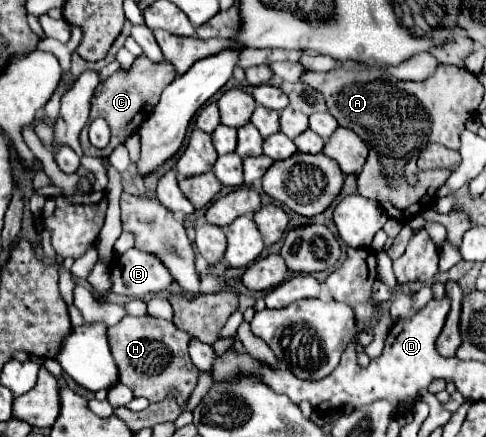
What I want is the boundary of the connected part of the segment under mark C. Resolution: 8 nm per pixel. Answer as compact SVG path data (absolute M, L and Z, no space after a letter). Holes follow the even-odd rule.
M146 55L138 57L132 65L130 71L116 71L110 79L102 81L94 93L94 99L90 103L90 121L94 121L96 117L104 117L110 125L110 143L104 149L96 149L92 147L92 143L88 141L86 129L82 131L80 143L84 149L84 155L92 155L92 157L108 157L118 145L124 143L129 132L135 132L139 129L140 124L154 110L160 99L160 93L164 91L166 85L170 85L176 77L176 71L170 63L164 61L164 65L154 65ZM146 105L146 107L145 107Z

